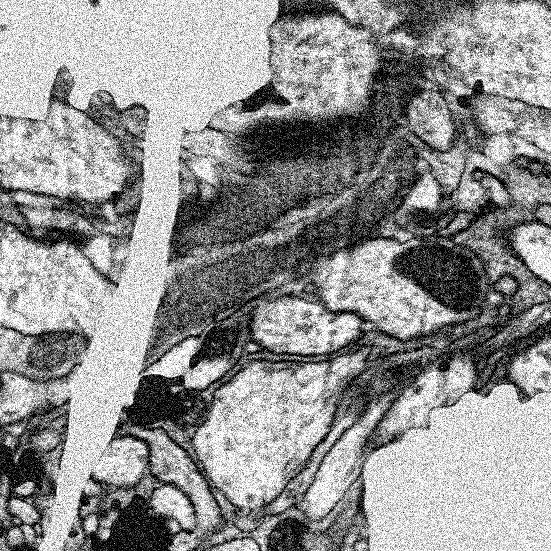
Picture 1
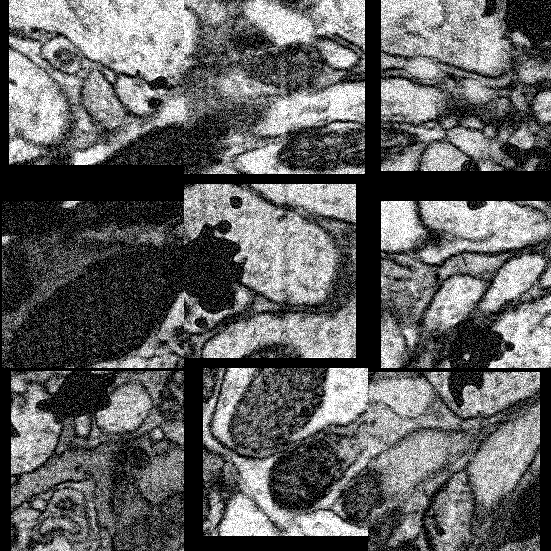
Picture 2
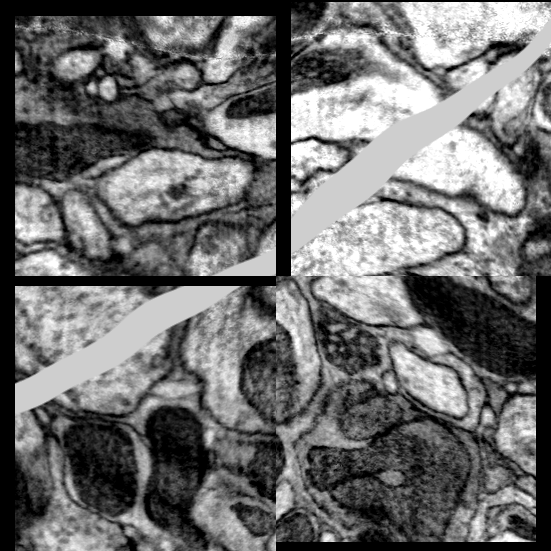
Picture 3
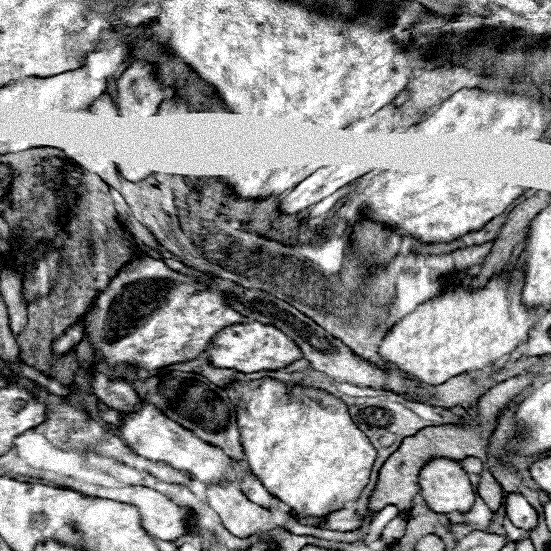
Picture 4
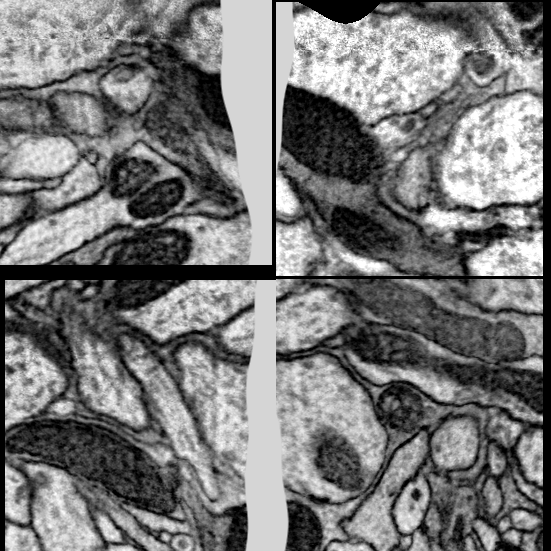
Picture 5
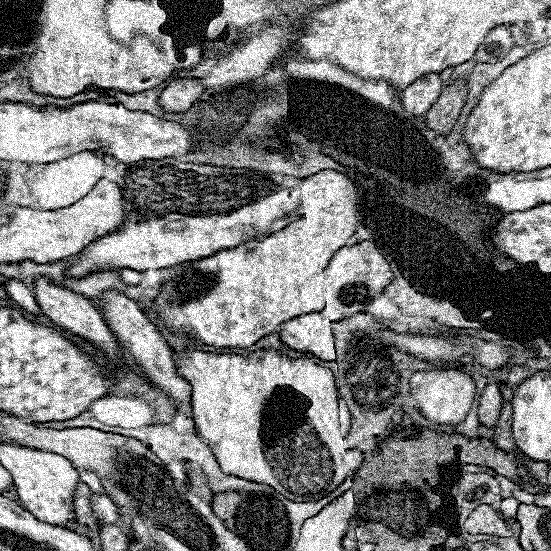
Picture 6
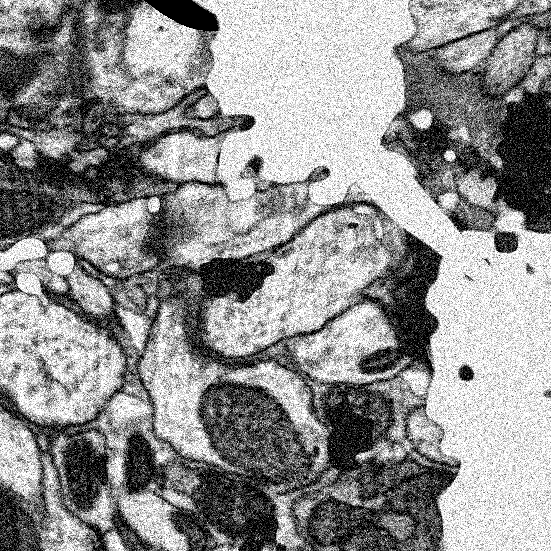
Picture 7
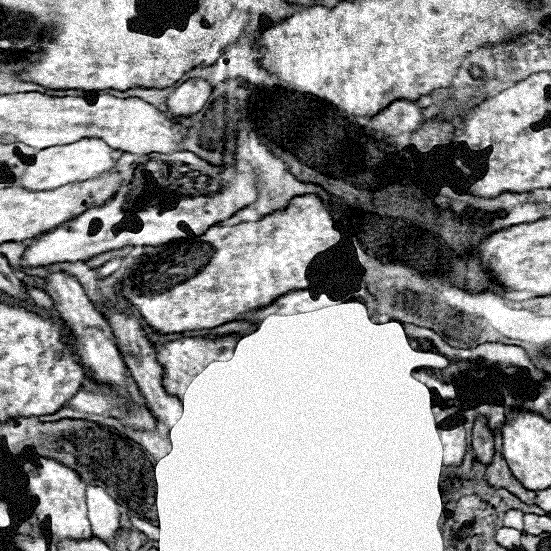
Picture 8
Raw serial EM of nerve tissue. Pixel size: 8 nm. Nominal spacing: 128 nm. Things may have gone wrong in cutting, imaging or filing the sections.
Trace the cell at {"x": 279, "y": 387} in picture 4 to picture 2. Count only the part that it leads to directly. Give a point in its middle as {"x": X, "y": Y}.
{"x": 329, "y": 351}

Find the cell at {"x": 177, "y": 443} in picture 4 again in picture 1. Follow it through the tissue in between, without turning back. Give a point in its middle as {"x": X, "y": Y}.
{"x": 450, "y": 379}

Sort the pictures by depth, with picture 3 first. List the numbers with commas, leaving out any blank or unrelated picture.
3, 7, 2, 6, 8, 5, 1, 4

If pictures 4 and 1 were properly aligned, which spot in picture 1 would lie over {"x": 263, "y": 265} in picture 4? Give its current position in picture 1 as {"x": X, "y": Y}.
{"x": 323, "y": 245}

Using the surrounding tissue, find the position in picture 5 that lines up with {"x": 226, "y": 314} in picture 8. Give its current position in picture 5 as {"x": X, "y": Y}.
{"x": 219, "y": 318}

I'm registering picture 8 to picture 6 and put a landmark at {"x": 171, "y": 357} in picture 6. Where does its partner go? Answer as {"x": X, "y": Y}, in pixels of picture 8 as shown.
{"x": 142, "y": 336}

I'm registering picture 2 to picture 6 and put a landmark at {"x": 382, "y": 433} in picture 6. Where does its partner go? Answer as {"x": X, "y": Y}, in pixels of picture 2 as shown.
{"x": 162, "y": 459}

